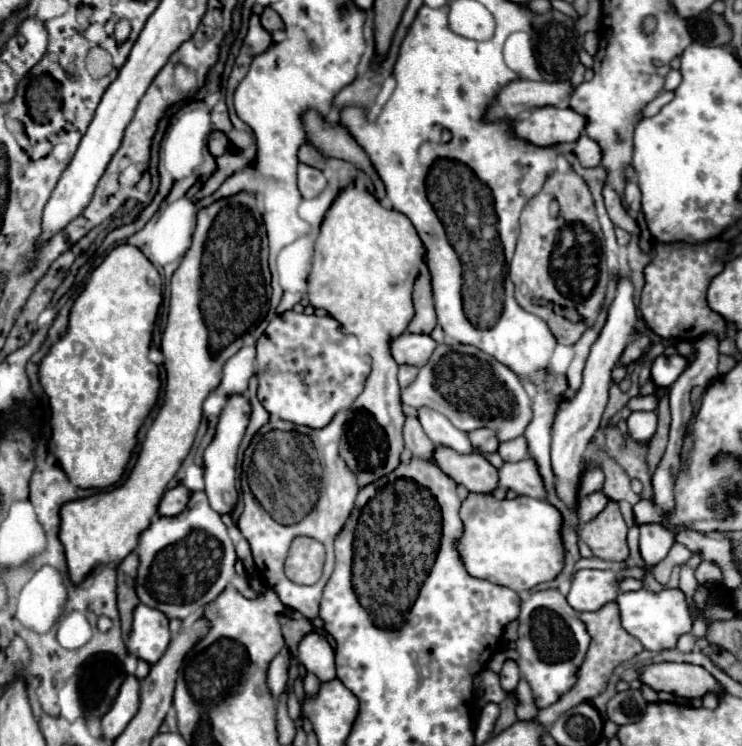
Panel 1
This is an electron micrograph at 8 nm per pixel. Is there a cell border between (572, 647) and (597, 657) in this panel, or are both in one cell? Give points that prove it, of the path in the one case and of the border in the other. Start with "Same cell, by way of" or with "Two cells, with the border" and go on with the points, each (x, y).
Two cells, with the border (539, 709), (548, 708), (548, 706), (555, 704), (578, 681), (579, 669), (584, 663), (591, 644), (590, 633), (582, 620), (578, 618), (579, 613)

